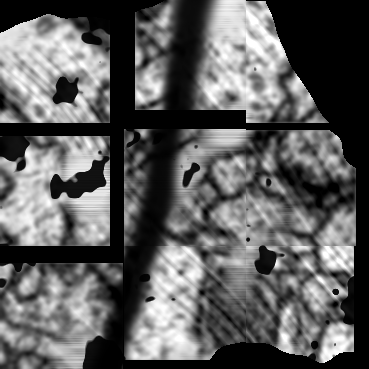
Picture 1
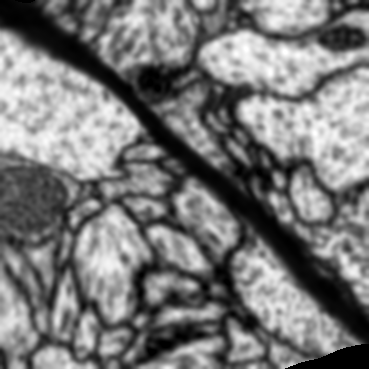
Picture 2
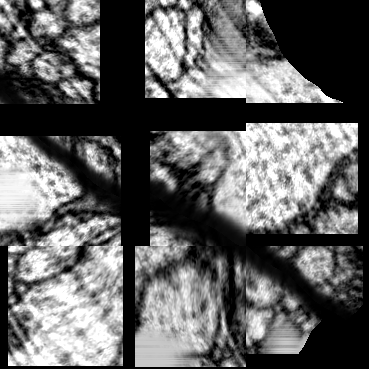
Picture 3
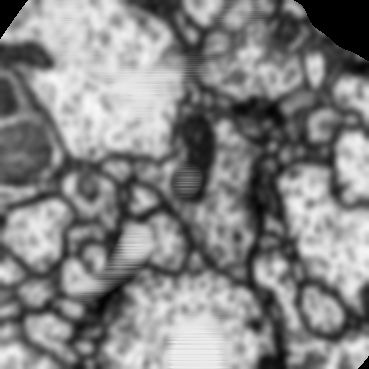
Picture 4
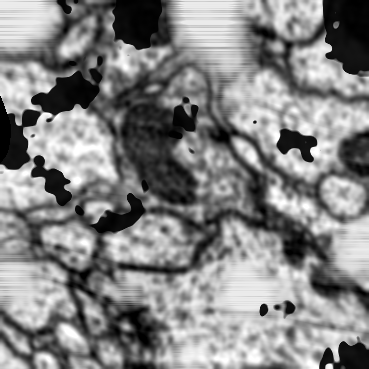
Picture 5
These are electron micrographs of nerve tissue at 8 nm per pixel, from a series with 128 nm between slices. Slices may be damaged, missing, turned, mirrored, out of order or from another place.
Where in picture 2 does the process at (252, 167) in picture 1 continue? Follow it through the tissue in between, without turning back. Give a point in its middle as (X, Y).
(162, 285)

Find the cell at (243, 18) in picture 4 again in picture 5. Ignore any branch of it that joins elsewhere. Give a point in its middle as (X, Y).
(79, 40)

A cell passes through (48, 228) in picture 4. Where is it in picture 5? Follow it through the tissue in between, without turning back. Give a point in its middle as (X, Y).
(38, 290)

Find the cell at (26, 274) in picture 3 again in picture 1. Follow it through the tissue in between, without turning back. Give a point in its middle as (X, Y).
(142, 86)

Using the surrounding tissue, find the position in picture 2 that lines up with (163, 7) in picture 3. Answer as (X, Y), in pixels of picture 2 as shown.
(72, 310)

